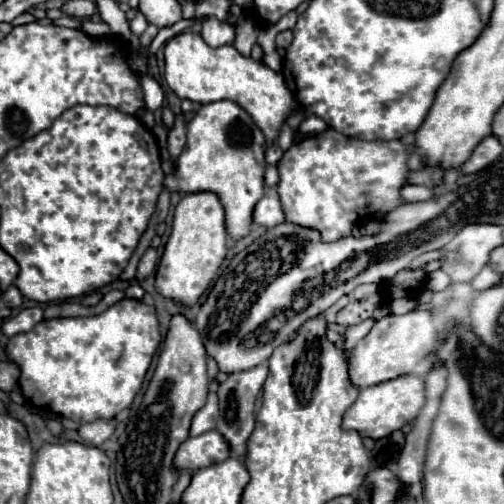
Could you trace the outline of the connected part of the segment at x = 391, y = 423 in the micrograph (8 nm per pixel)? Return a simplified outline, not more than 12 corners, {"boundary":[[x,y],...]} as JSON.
{"boundary":[[411,375],[367,387],[345,431],[383,439],[411,423],[425,383]]}

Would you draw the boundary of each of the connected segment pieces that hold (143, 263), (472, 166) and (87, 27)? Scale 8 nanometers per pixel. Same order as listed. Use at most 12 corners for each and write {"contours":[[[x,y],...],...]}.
{"contours":[[[153,247],[145,251],[137,267],[137,281],[155,272],[158,255]],[[485,137],[463,163],[463,175],[477,173],[503,153],[503,145]],[[83,21],[83,31],[91,37],[109,35],[103,21]]]}

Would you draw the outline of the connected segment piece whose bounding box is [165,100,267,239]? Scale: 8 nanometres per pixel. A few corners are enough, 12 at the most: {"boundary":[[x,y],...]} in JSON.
{"boundary":[[237,103],[187,123],[171,191],[213,191],[241,239],[263,197],[267,141]]}

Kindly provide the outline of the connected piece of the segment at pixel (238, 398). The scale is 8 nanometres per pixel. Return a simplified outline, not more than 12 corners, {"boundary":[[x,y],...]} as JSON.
{"boundary":[[267,365],[219,385],[215,429],[245,457]]}

